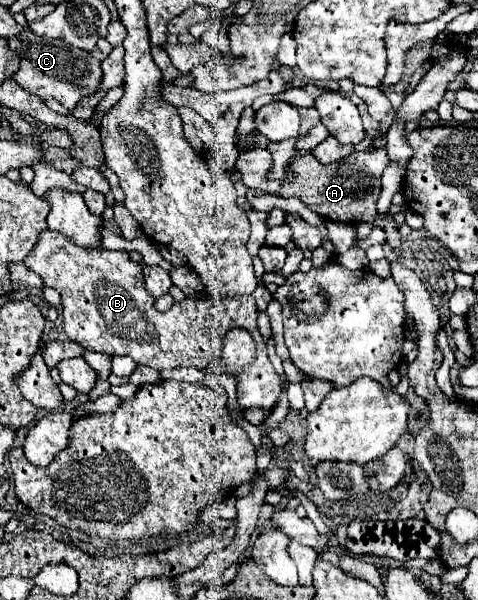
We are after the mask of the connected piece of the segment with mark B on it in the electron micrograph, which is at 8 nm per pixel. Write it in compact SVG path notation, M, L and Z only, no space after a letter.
M46 230L40 236L36 248L24 262L42 278L44 286L58 290L62 296L66 336L90 352L110 356L128 354L136 364L150 366L158 372L195 367L210 374L225 373L227 369L221 365L221 360L224 360L226 332L230 328L246 328L256 342L256 358L246 368L234 372L238 382L238 404L242 408L272 408L276 404L280 396L280 376L274 372L266 344L258 332L256 304L252 296L230 300L216 300L210 296L200 300L182 300L178 302L178 310L158 312L152 296L148 296L144 288L142 266L132 262L128 252L84 248L52 230Z

